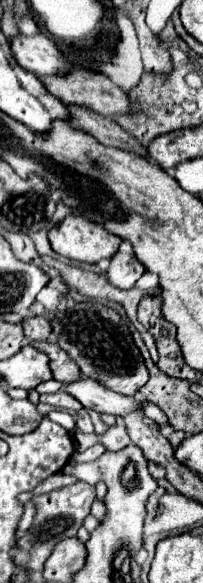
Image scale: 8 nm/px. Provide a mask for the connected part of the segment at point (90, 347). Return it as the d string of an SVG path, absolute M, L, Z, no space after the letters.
M100 302L76 304L72 310L58 314L52 320L52 326L42 316L26 318L24 326L26 326L24 334L32 342L46 342L54 330L60 348L64 348L70 354L70 358L80 366L84 376L98 380L108 390L114 390L124 396L134 396L148 382L148 370L144 366L144 358L138 346L134 344L126 322L118 312L106 308Z

